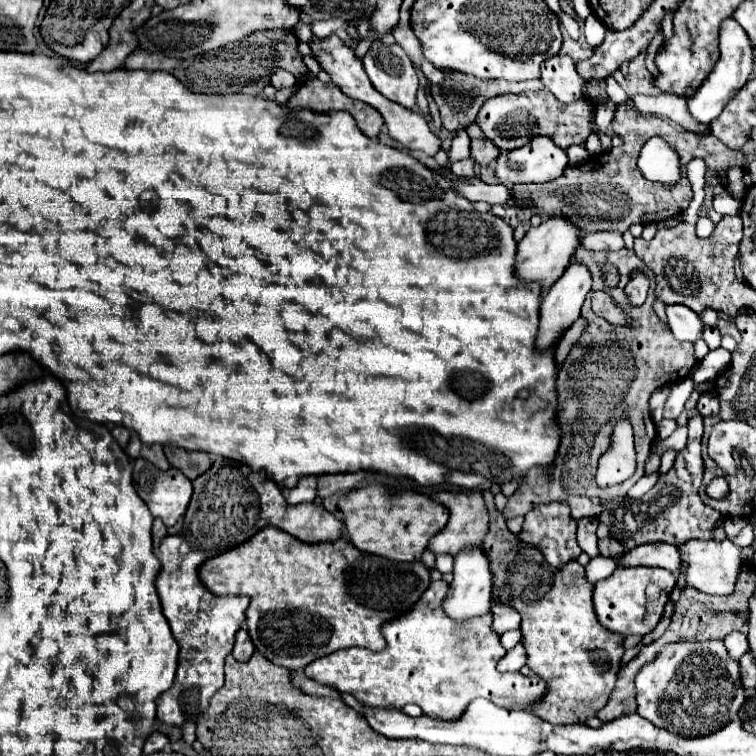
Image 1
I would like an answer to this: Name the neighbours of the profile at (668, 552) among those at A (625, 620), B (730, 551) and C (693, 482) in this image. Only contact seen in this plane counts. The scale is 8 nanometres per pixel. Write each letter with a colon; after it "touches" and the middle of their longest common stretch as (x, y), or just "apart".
A: touches (649, 566)
B: touches (680, 559)
C: touches (652, 542)

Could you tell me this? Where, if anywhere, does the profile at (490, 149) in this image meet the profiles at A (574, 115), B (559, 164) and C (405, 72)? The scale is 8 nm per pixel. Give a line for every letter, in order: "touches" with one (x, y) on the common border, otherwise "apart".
A: touches (486, 136)
B: touches (496, 157)
C: apart

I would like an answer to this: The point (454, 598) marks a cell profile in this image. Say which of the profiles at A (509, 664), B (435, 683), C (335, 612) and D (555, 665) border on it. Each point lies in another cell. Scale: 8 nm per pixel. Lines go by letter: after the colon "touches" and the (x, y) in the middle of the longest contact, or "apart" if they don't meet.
A: apart
B: touches (453, 620)
C: apart
D: touches (490, 571)

